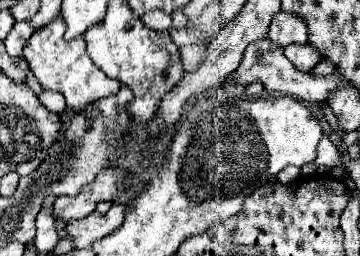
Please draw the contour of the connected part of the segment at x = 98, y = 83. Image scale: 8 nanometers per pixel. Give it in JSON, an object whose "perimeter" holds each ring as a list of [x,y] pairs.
{"perimeter":[[[57,16],[53,22],[39,28],[39,32],[35,32],[29,38],[27,46],[23,48],[23,58],[27,58],[27,62],[31,64],[33,74],[39,80],[39,84],[45,90],[61,92],[67,100],[67,108],[71,110],[77,110],[89,102],[97,102],[99,98],[117,94],[121,88],[121,82],[115,78],[109,78],[101,68],[95,66],[95,62],[87,54],[87,44],[83,36],[77,36],[67,42],[63,38],[63,32],[65,32],[63,18]]]}

